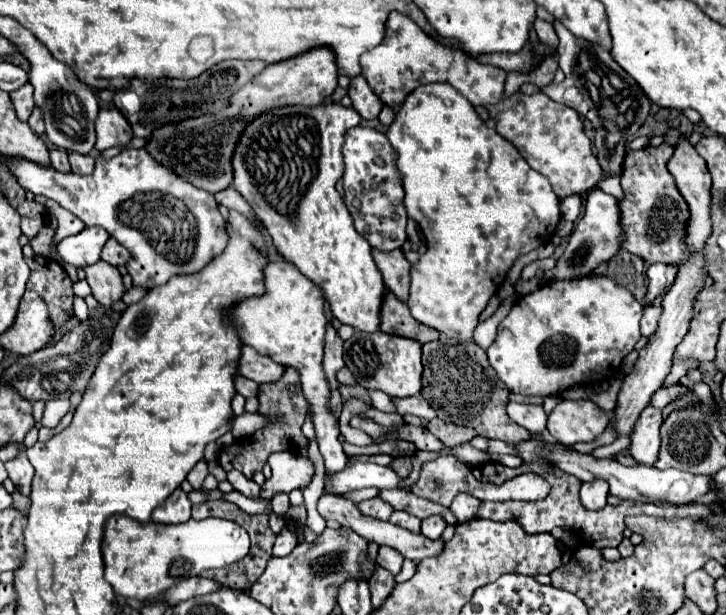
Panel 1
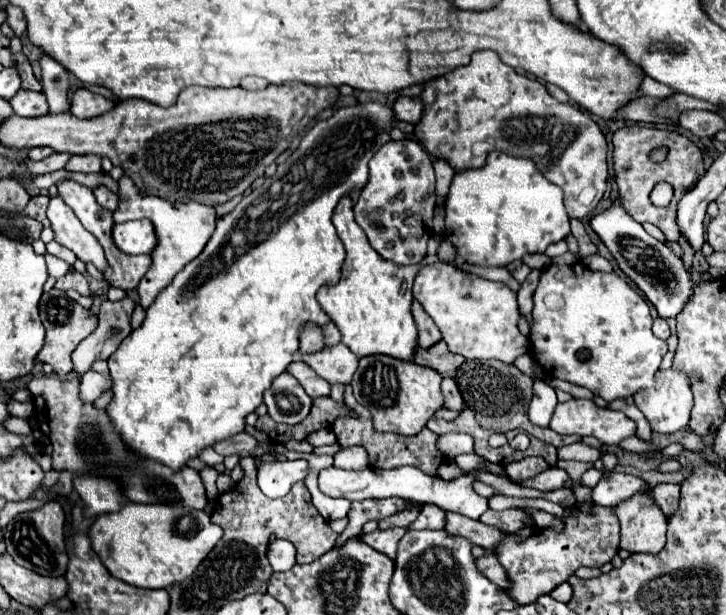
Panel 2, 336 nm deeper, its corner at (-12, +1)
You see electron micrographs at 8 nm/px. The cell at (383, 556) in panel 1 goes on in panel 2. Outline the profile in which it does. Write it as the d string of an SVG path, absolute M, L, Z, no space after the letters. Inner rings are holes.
M388 528L388 530L374 530L370 534L362 534L360 538L370 544L372 548L376 548L378 552L386 554L388 558L396 558L396 548L398 548L398 542L400 538L404 536L406 528Z

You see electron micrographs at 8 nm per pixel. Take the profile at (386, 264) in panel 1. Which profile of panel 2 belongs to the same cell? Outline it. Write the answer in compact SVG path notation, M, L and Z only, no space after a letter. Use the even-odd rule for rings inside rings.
M412 300L412 316L414 316L416 328L418 328L418 344L422 348L428 348L442 338L434 320L424 312L424 308L416 300Z

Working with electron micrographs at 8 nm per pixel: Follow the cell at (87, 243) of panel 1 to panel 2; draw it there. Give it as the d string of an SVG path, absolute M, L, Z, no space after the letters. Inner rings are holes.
M130 220L114 224L112 240L118 250L126 254L150 254L156 246L154 226L148 220Z

